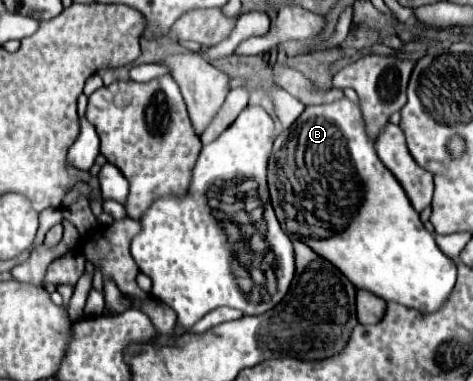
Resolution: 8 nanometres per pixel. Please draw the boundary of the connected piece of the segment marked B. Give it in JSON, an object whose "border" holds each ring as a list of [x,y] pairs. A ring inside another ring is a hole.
{"border":[[[341,99],[341,101],[335,101],[335,103],[329,103],[329,105],[311,105],[311,107],[305,107],[305,111],[299,115],[299,121],[295,121],[289,131],[285,133],[283,137],[283,131],[275,137],[273,141],[273,149],[271,149],[271,155],[269,155],[269,161],[267,161],[267,183],[269,183],[269,195],[271,195],[271,203],[273,203],[273,209],[277,213],[277,219],[283,227],[283,231],[287,233],[287,237],[291,241],[295,241],[295,235],[307,243],[317,255],[321,255],[323,259],[327,259],[331,265],[335,265],[351,283],[355,283],[357,289],[365,289],[365,291],[371,291],[375,293],[377,297],[385,299],[385,301],[395,301],[395,303],[401,303],[405,307],[413,307],[413,309],[419,309],[419,311],[437,311],[449,297],[451,289],[455,287],[455,277],[457,277],[457,267],[455,267],[455,261],[449,259],[447,255],[441,253],[441,249],[437,247],[435,243],[435,237],[425,231],[419,215],[415,213],[415,209],[411,207],[403,187],[399,185],[399,181],[393,177],[393,173],[379,161],[377,153],[375,153],[375,147],[371,145],[367,133],[365,133],[365,123],[361,119],[361,111],[357,105],[353,105],[349,99]]]}

